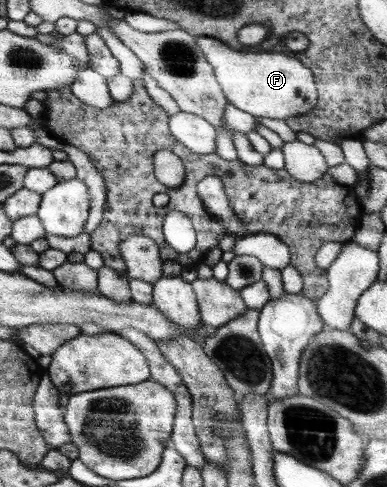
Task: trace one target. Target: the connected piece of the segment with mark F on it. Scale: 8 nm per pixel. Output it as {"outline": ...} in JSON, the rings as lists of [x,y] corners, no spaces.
{"outline":[[[196,36],[198,47],[214,70],[228,102],[255,117],[286,119],[314,109],[317,87],[313,73],[285,53],[240,53],[213,37]]]}

